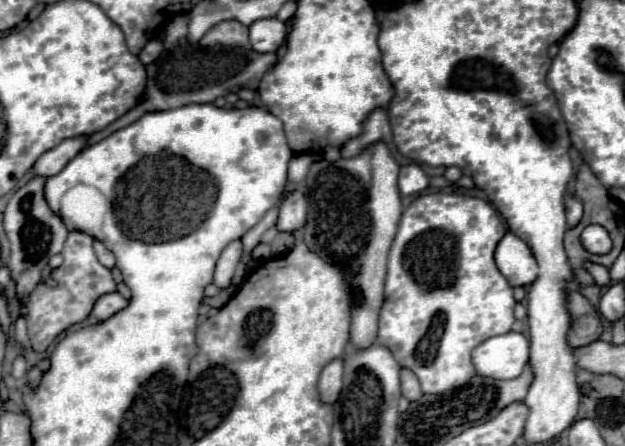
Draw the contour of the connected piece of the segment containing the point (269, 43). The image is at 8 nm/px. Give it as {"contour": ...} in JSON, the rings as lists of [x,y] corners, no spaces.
{"contour":[[[277,18],[255,20],[249,26],[249,40],[251,48],[257,52],[275,52],[287,36],[287,26]]]}

